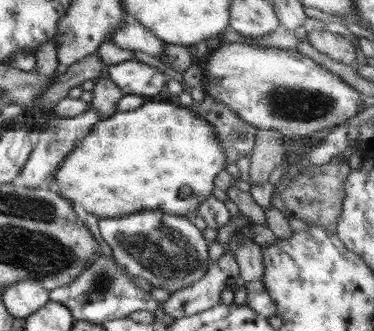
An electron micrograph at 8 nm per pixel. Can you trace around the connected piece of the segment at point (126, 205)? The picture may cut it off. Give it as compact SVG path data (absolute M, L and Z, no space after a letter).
M146 101L143 106L137 110L129 112L117 112L107 118L106 120L97 120L92 130L81 141L78 141L74 148L66 154L66 158L62 159L62 166L58 166L56 174L54 174L54 182L56 191L69 201L75 209L83 216L86 214L93 214L100 218L122 217L138 211L144 210L163 210L170 214L181 214L185 216L192 216L198 208L198 205L204 200L212 197L212 190L214 190L214 179L219 172L226 170L228 160L223 153L223 148L217 139L215 128L207 121L196 117L192 113L192 106L183 107L176 106L170 102L151 102Z

